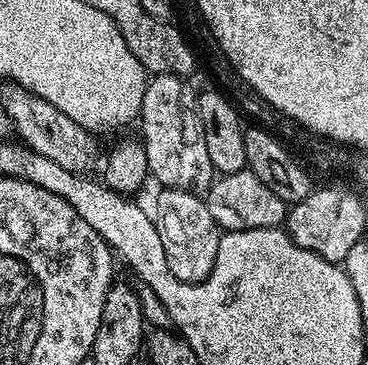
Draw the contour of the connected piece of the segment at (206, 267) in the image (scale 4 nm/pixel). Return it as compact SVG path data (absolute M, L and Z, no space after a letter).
M165 188L157 198L155 221L163 252L167 252L167 268L184 282L202 282L215 268L215 256L219 252L222 231L211 216L204 197L192 190Z

